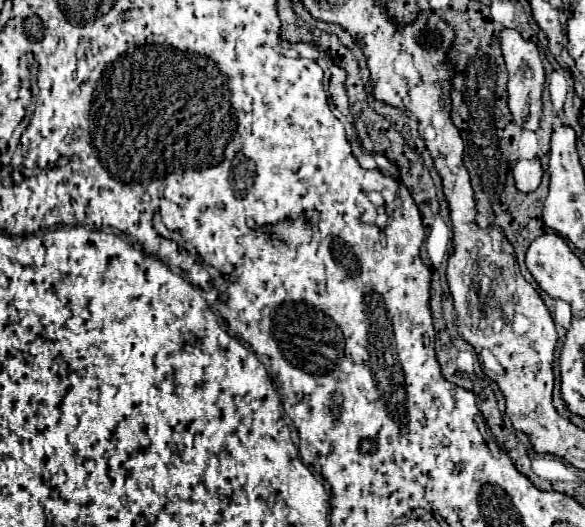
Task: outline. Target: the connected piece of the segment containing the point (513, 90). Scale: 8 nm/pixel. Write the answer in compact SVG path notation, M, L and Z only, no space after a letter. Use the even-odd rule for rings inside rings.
M502 28L500 48L502 48L506 68L510 74L510 78L508 78L508 106L514 116L514 122L526 130L538 130L540 116L542 116L542 88L546 81L538 48L532 42L526 42L520 36L520 32L514 28Z

